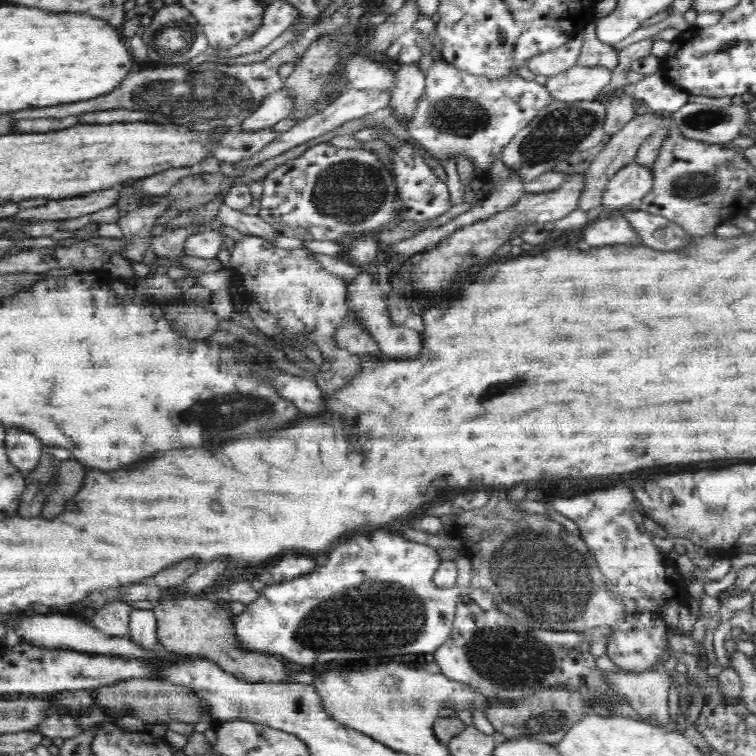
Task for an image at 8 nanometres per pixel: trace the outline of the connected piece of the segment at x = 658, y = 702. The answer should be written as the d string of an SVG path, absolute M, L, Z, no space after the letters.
M659 668L654 671L644 671L643 673L617 673L613 674L618 682L618 693L626 696L632 709L638 713L639 717L647 724L658 724L665 732L672 732L677 736L684 736L684 732L680 733L681 723L674 722L670 716L670 704L668 704L669 687L673 684L672 678L666 674L664 670Z

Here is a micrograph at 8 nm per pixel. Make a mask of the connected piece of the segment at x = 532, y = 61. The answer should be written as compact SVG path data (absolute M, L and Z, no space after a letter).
M582 36L566 43L564 47L557 48L556 51L530 57L525 60L523 66L533 72L535 76L543 74L548 77L558 71L562 72L562 70L572 67L580 54L581 48Z

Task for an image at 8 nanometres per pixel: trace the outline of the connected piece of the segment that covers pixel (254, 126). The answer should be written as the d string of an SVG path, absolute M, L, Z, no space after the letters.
M282 91L266 99L248 118L240 120L235 126L239 131L251 135L268 130L281 120L290 116L290 99Z

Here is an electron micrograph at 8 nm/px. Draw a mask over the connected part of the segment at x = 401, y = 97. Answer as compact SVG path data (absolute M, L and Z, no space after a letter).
M420 61L411 64L401 64L395 72L392 96L389 106L399 117L403 124L403 118L410 116L414 102L420 94L425 82L425 74L420 70Z

